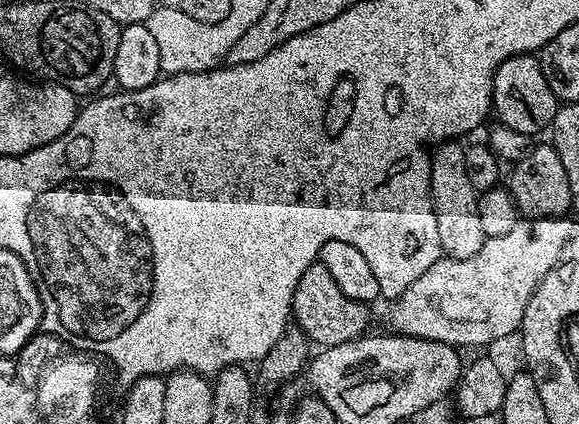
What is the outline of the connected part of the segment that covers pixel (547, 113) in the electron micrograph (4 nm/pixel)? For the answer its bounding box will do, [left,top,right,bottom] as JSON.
[493,54,560,136]

